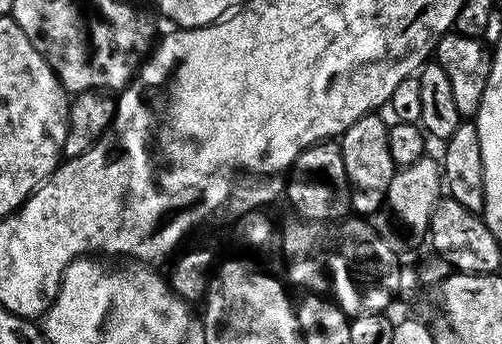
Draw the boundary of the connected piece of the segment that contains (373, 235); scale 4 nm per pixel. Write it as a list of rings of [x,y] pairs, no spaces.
[[[298,215],[292,216],[292,221],[281,225],[283,237],[283,260],[285,270],[287,269],[286,280],[292,286],[300,285],[315,295],[326,295],[334,301],[344,313],[358,315],[360,313],[381,313],[388,307],[391,299],[398,291],[398,273],[401,266],[400,259],[395,258],[396,250],[383,240],[378,228],[374,224],[366,225],[366,220],[343,219],[338,223],[329,221],[309,221]]]

